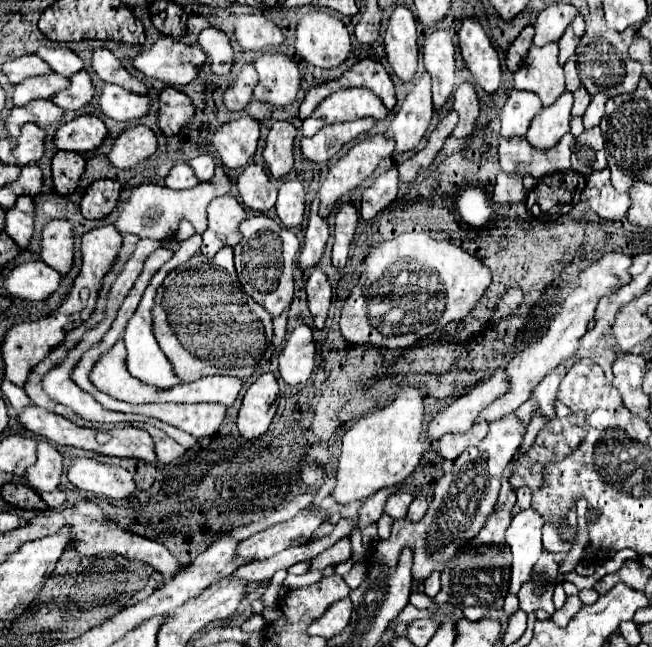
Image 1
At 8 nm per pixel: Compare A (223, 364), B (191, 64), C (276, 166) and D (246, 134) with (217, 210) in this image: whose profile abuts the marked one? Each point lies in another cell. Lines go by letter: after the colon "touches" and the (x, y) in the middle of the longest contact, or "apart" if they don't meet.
A: touches (217, 252)
B: apart
C: apart
D: apart

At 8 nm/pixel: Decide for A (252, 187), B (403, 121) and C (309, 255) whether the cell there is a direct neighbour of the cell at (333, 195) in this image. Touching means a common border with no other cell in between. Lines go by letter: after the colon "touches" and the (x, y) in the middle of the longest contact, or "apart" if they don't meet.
A: apart
B: touches (391, 139)
C: touches (318, 211)

